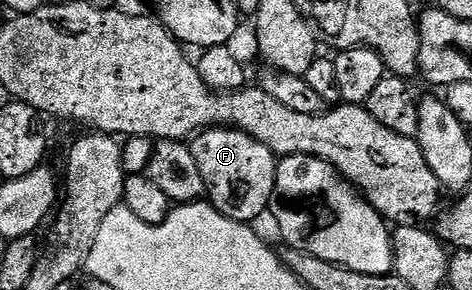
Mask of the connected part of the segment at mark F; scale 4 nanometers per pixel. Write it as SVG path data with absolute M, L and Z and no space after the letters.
M227 127L200 132L190 143L194 161L202 172L207 202L239 223L255 224L260 214L267 212L276 192L277 155L262 141L254 141L246 133Z

